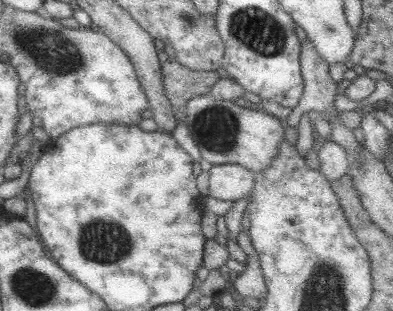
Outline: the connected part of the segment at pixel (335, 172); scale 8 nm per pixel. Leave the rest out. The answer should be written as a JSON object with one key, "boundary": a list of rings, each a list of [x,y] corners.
{"boundary":[[[331,139],[322,141],[317,147],[320,171],[323,177],[333,182],[347,174],[349,169],[348,152]]]}

